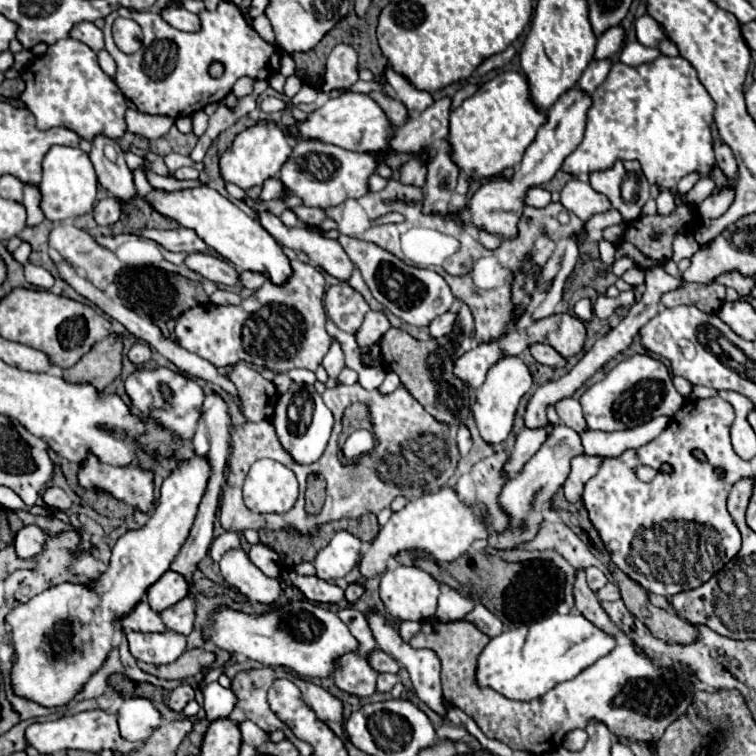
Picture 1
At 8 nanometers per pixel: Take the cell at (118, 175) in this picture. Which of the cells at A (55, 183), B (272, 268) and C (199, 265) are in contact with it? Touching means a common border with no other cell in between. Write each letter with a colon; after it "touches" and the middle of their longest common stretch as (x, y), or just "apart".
A: touches (94, 169)
B: touches (134, 183)
C: apart

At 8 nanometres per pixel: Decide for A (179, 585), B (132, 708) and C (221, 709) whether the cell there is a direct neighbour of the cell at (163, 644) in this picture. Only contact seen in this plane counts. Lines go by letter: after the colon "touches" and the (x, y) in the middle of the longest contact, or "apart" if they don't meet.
A: apart
B: apart
C: apart

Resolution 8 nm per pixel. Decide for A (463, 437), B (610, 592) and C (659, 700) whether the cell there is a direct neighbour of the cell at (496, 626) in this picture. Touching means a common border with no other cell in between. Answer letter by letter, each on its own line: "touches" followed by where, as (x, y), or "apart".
A: apart
B: apart
C: touches (477, 628)

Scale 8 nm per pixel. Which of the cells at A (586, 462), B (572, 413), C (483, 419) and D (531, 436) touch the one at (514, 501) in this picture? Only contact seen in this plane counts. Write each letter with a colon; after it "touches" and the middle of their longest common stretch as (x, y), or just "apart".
A: touches (569, 468)
B: touches (570, 428)
C: apart
D: touches (533, 454)

